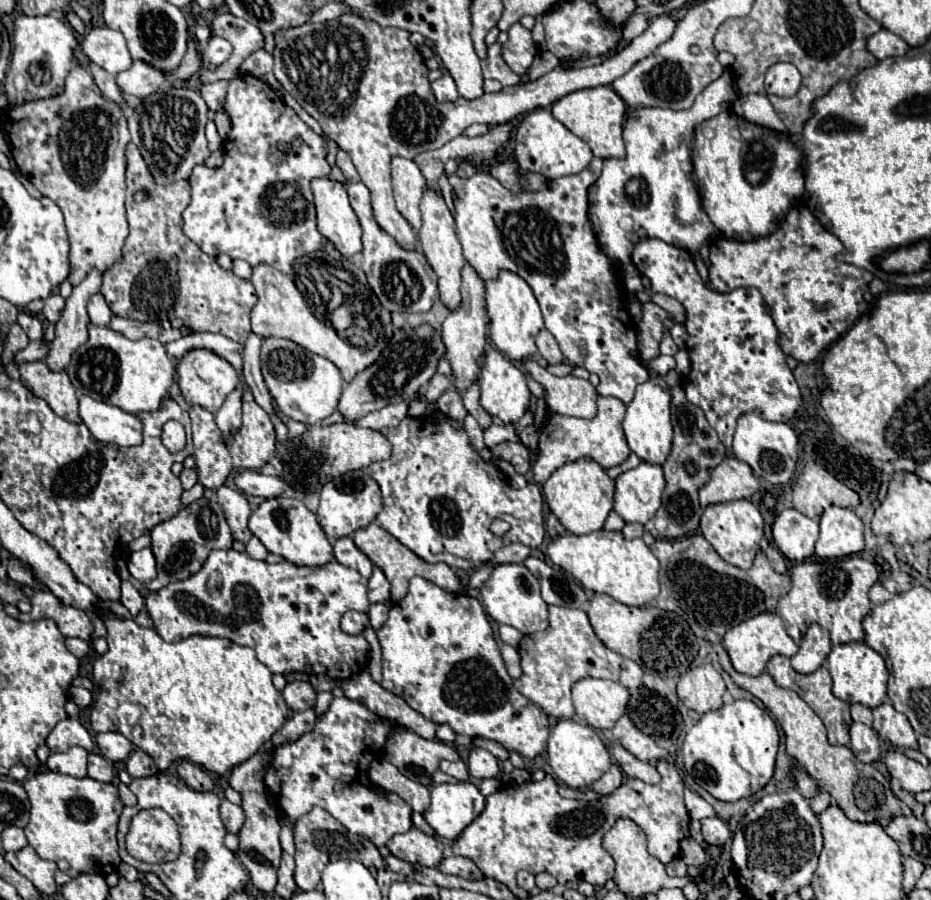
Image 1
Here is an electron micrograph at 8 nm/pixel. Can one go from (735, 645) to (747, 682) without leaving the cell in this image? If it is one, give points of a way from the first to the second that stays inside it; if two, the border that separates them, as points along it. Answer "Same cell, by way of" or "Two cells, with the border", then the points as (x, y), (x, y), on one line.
Two cells, with the border (722, 644), (736, 672), (746, 676), (761, 676), (766, 673)

